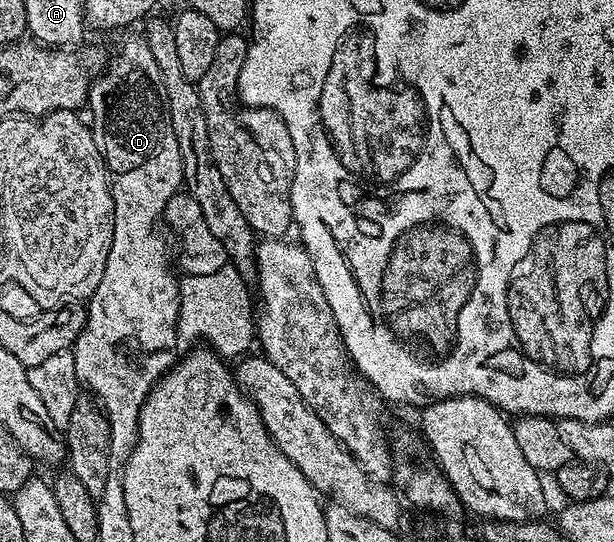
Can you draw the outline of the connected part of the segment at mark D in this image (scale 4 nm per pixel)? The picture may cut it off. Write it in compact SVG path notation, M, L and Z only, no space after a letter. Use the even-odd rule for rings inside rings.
M141 37L130 38L118 50L118 55L114 59L109 59L104 71L93 79L89 90L88 111L90 110L89 121L92 123L96 148L102 154L102 159L106 162L106 172L110 176L110 191L114 201L114 231L112 232L112 248L108 248L108 264L104 264L104 277L96 288L96 292L88 299L86 311L86 326L80 332L80 336L74 342L72 353L76 364L76 376L83 387L86 386L91 395L96 399L102 411L106 413L106 419L110 425L110 461L114 464L125 462L130 455L130 449L134 447L134 441L138 438L138 414L142 406L146 403L146 398L152 392L152 388L159 382L162 375L170 371L174 365L175 355L170 355L170 349L178 346L178 284L179 279L176 275L175 267L172 265L172 254L166 251L166 242L162 239L162 234L154 230L154 225L166 213L168 200L172 200L174 194L179 193L182 181L182 161L180 160L180 147L176 144L176 136L172 136L170 122L166 118L166 108L164 105L164 95L162 93L162 73L148 48L148 44Z

